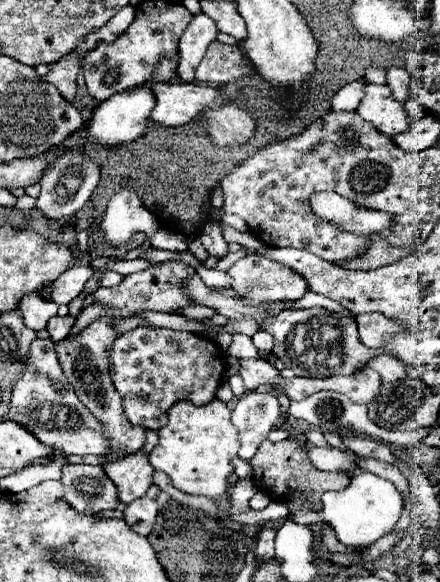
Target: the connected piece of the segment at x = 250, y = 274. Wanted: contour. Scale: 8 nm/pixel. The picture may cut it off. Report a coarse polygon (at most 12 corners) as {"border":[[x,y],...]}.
{"border":[[260,254],[228,268],[246,304],[298,300],[308,282]]}

